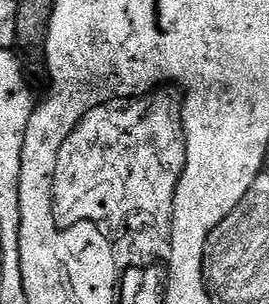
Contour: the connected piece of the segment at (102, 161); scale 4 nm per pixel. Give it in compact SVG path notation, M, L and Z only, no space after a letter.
M162 91L159 95L146 95L127 107L119 105L103 105L92 109L76 125L76 129L64 141L60 149L60 157L56 157L56 177L54 178L54 222L59 227L75 227L81 223L93 223L103 228L110 237L110 242L115 248L122 251L151 251L158 255L162 263L167 262L171 257L171 221L174 213L175 191L178 188L180 177L183 175L184 165L187 159L186 135L183 132L181 119L181 106L179 100L175 100L168 92Z

